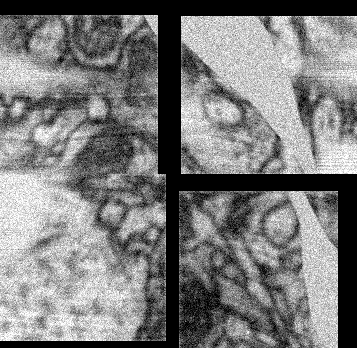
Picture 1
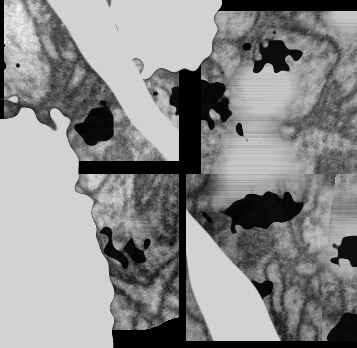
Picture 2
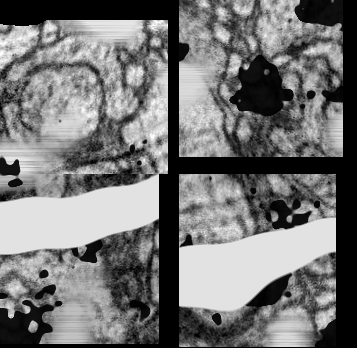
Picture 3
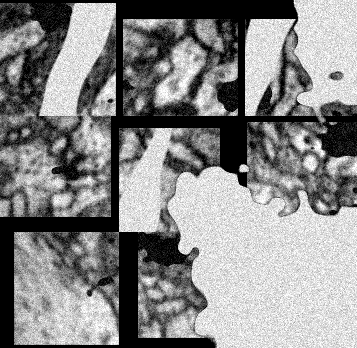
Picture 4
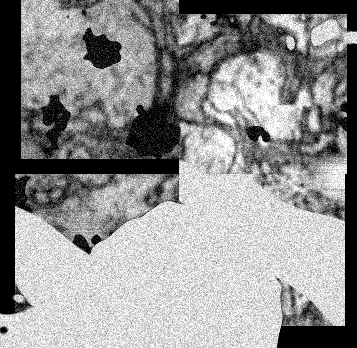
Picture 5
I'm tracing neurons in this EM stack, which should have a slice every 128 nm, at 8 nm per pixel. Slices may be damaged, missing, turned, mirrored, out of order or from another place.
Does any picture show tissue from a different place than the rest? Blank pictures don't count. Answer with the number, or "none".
none

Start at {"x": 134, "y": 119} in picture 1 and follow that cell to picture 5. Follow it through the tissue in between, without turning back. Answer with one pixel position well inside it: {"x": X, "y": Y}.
{"x": 186, "y": 78}

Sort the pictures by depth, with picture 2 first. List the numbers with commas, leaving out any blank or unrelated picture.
2, 3, 5, 4, 1

